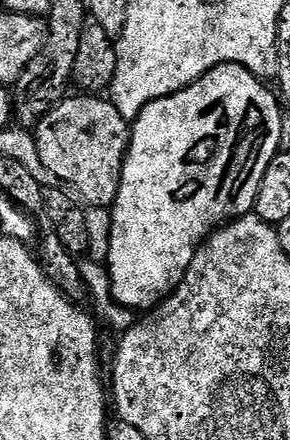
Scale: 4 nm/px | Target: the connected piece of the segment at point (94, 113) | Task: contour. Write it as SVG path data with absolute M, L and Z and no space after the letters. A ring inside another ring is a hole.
M99 95L71 96L64 96L34 126L37 155L56 182L70 187L80 198L83 196L88 206L107 209L115 204L119 190L123 160L131 138L129 122L110 99Z

